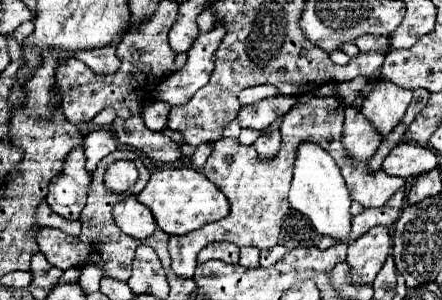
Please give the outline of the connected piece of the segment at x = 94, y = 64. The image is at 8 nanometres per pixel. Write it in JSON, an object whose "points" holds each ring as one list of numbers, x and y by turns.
{"points":[[107,45,103,49,83,50,73,54,73,57,89,65,95,73,115,73,119,69,119,59,115,55,115,47]]}

